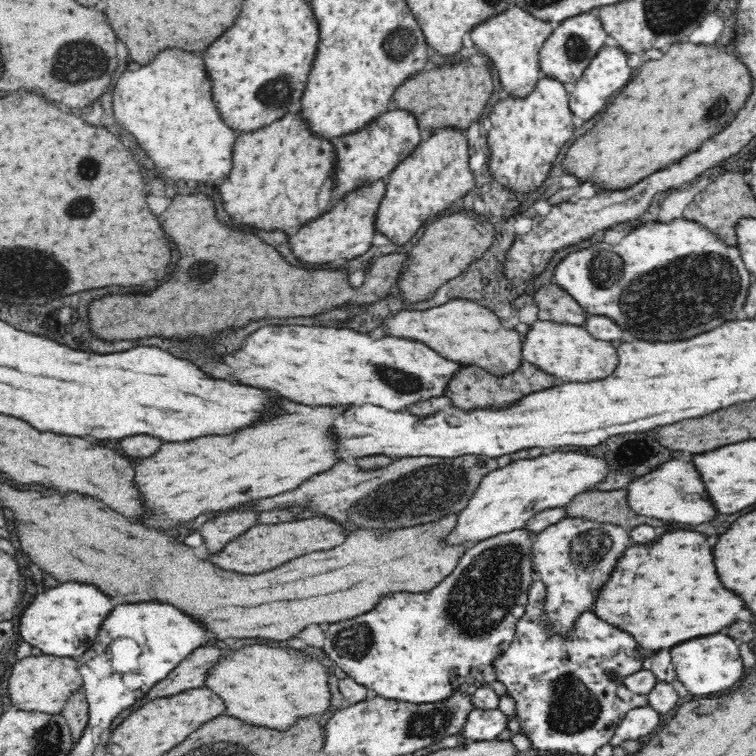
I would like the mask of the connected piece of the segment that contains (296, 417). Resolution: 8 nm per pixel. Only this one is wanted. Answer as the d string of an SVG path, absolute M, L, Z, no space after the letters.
M288 402L288 416L264 422L250 432L204 440L192 444L162 444L160 452L140 460L134 468L134 486L142 500L140 524L160 530L178 530L198 516L220 512L256 498L270 498L296 490L310 476L332 468L334 452L326 426L336 410L326 406L294 406Z

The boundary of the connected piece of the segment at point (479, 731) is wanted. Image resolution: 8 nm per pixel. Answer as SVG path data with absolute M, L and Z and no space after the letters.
M473 708L468 715L462 734L473 741L496 741L497 736L507 729L507 717L498 708Z

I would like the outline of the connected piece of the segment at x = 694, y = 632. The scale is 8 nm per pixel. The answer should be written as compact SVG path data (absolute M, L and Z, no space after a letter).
M670 532L648 544L630 546L596 592L592 612L602 622L630 634L646 650L672 648L732 624L742 604L716 580L712 552L698 532Z

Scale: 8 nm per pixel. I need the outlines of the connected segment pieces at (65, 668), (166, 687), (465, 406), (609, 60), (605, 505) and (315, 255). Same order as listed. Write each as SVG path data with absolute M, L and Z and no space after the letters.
M30 655L14 662L10 667L6 694L11 704L20 710L61 714L70 692L74 692L82 684L83 678L77 660L52 655Z
M198 648L198 652L192 652L192 656L188 656L178 668L167 674L166 678L158 680L152 688L148 688L144 697L151 701L202 687L206 670L220 658L220 654L220 650Z
M524 359L521 360L520 366L516 370L506 372L506 374L495 374L480 366L458 363L456 374L448 380L448 384L444 388L444 397L450 398L452 404L459 410L468 411L486 404L492 404L492 406L508 404L528 392L534 392L536 388L549 388L557 382L555 377L542 372L536 365Z
M606 42L600 46L600 50L596 52L596 56L592 57L588 68L583 72L582 76L574 82L565 83L569 94L569 105L572 112L576 116L580 116L582 120L592 118L598 110L604 108L604 104L608 102L608 98L620 90L622 86L628 84L628 80L632 78L632 68L628 66L629 53L626 52L619 44Z
M629 487L616 490L596 490L576 494L567 504L567 513L570 517L586 517L604 523L614 523L632 528L648 524L654 528L664 524L664 521L636 512L628 500Z
M386 179L362 182L350 192L335 198L333 205L320 216L302 224L292 236L290 244L295 256L306 263L328 263L337 258L352 259L364 254L372 245L376 226L376 215L380 201L384 198Z

